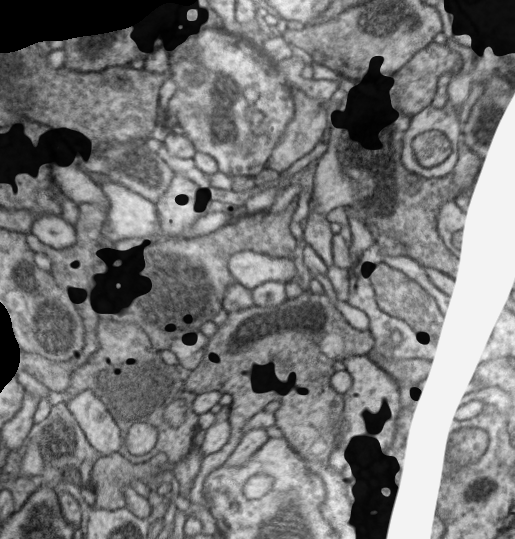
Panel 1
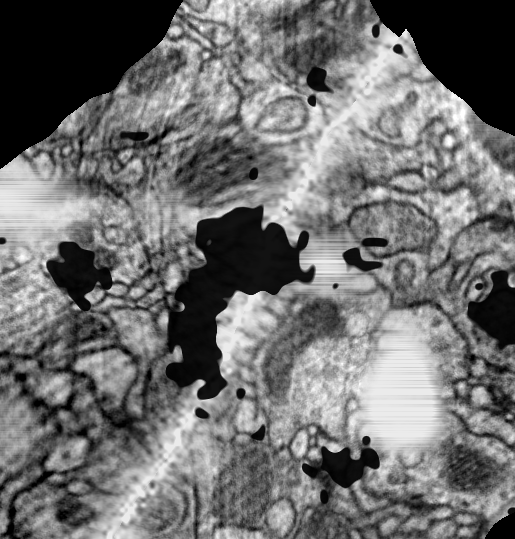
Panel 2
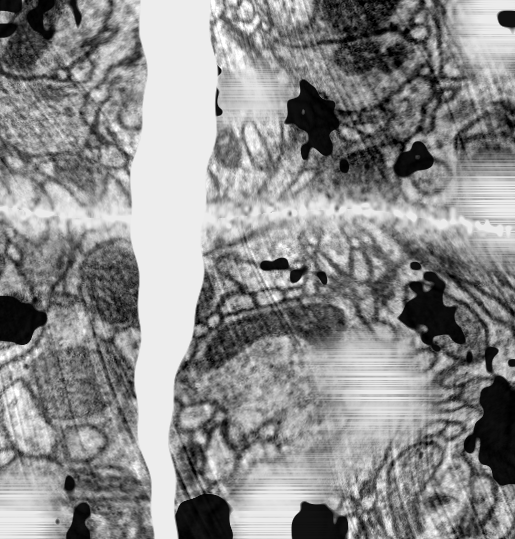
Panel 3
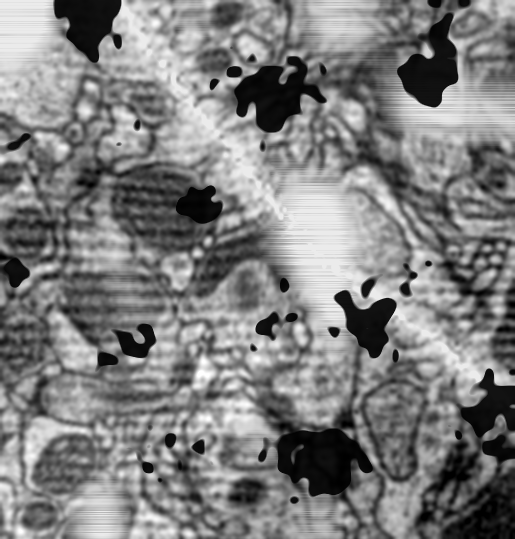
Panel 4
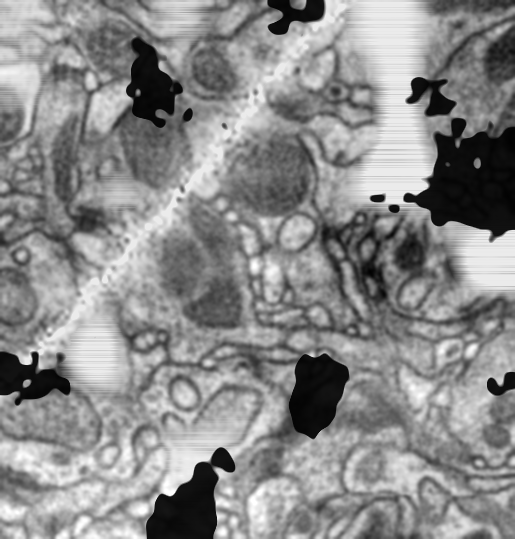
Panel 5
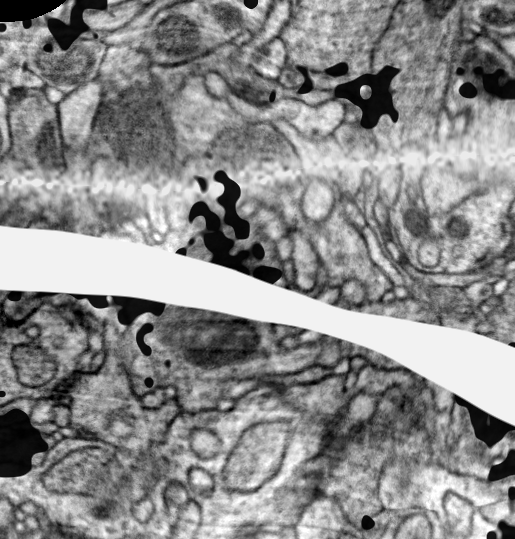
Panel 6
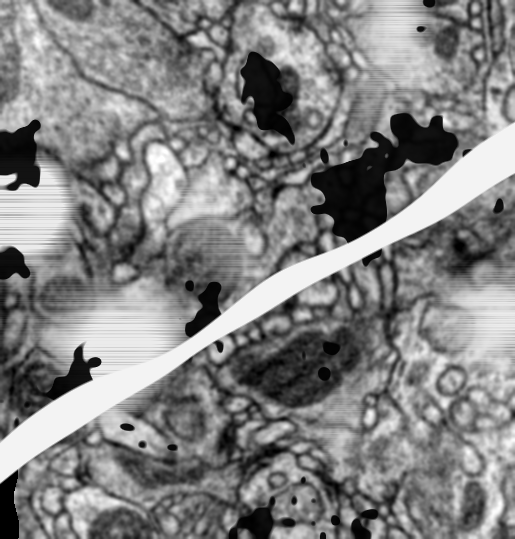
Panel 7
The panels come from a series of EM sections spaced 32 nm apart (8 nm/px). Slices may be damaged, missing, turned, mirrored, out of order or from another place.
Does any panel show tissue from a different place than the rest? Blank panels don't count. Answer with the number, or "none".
none

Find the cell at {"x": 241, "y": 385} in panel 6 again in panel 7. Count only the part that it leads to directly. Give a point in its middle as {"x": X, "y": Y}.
{"x": 378, "y": 356}

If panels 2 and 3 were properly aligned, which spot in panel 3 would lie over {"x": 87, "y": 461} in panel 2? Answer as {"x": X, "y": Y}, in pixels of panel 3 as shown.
{"x": 34, "y": 240}

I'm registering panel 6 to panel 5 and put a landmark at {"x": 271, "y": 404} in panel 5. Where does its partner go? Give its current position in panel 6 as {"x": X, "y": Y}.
{"x": 306, "y": 427}

